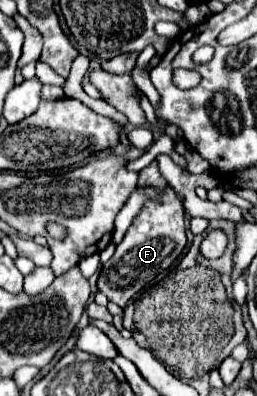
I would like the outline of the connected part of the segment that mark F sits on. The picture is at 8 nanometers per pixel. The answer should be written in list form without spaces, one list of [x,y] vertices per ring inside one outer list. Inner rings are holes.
[[[157,161],[139,171],[139,187],[161,187],[161,199],[151,199],[149,203],[145,203],[141,215],[133,219],[123,241],[117,245],[113,257],[101,267],[97,279],[97,289],[119,307],[125,307],[131,297],[153,285],[161,273],[173,267],[173,263],[187,245],[187,233],[185,233],[187,229],[183,221],[185,209],[181,197],[177,195],[177,191],[171,189],[171,185],[159,173]]]

